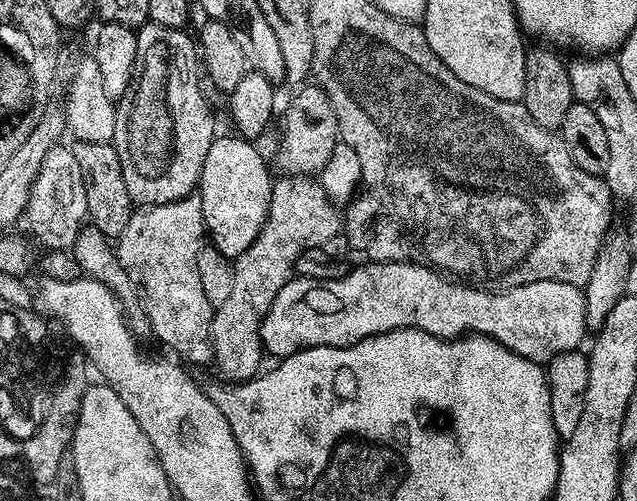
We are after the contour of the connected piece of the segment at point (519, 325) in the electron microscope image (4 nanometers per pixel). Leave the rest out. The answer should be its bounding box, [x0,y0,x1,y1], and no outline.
[261,262,588,365]

